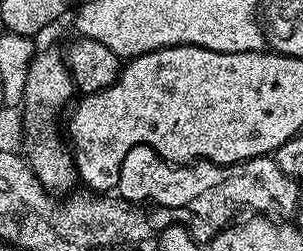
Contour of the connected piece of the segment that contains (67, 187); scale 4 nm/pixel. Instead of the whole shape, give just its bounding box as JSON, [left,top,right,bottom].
[21,52,78,197]

